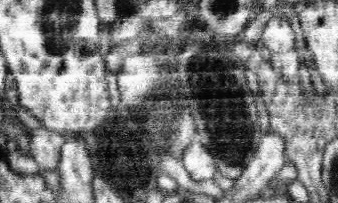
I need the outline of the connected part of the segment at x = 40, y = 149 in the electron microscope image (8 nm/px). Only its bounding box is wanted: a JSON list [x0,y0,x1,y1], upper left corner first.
[29,127,64,172]

